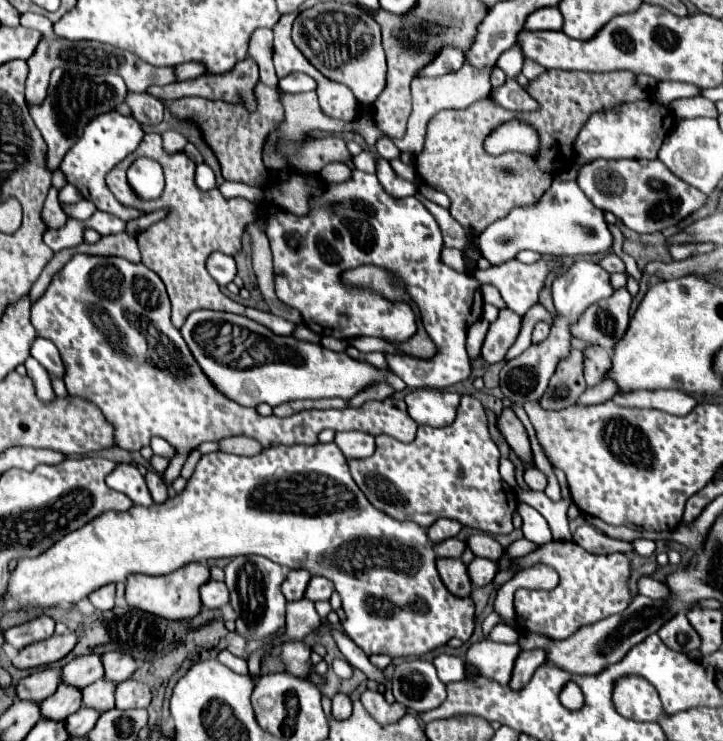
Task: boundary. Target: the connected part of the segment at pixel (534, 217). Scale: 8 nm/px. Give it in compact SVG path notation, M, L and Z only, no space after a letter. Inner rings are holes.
M553 180L545 196L537 204L519 206L507 216L489 224L483 234L477 238L481 256L487 258L493 266L515 258L521 250L533 250L549 256L579 256L579 254L597 254L607 252L613 244L609 226L603 218L603 212L587 200L575 180Z

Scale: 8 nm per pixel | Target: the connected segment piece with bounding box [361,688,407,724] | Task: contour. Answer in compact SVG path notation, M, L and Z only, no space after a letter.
M371 688L361 694L361 704L365 706L365 710L367 710L379 724L396 722L407 712L406 706L398 702L389 704L385 698L383 698L383 694L379 694L377 690L371 690Z

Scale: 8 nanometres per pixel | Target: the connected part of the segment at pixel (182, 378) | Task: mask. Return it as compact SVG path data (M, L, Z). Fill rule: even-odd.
M75 254L63 268L57 272L45 290L45 294L31 306L31 324L35 326L37 336L49 338L61 354L65 374L63 382L71 396L81 396L91 400L101 408L107 420L115 426L115 440L121 448L133 452L149 446L153 436L167 440L177 456L171 458L165 472L167 486L181 474L181 468L187 456L203 442L223 440L229 436L249 436L269 448L271 444L315 444L317 434L325 428L331 430L361 430L371 436L387 434L401 442L411 442L417 432L415 420L407 414L407 406L401 396L389 396L385 400L369 400L359 408L343 410L303 410L289 418L277 416L259 416L255 408L239 406L237 402L219 394L207 376L201 372L199 364L191 356L181 332L171 324L171 304L165 292L161 278L145 268L141 262L133 264L121 256L87 256Z

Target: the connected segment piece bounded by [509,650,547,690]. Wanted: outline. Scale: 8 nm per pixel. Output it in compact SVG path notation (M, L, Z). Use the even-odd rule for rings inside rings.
M543 650L521 652L519 658L517 658L517 662L515 662L515 668L513 668L513 678L511 678L511 682L509 682L511 688L517 690L517 688L525 686L525 684L531 680L535 668L545 662L545 656L547 656L547 654L545 654Z

